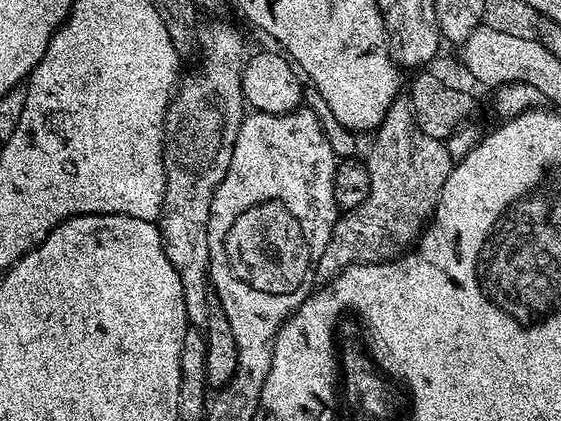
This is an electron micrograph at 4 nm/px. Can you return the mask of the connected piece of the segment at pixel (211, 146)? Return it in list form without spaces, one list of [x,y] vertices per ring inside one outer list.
[[[212,22],[209,26],[201,25],[198,30],[198,42],[204,46],[204,63],[200,70],[185,73],[178,82],[178,92],[173,93],[172,101],[164,117],[164,203],[160,209],[158,225],[160,238],[164,241],[164,251],[182,280],[182,296],[186,300],[188,321],[193,327],[204,326],[206,311],[206,292],[210,289],[208,276],[208,221],[210,204],[216,186],[226,176],[230,168],[230,156],[234,152],[234,140],[238,128],[246,117],[244,89],[240,83],[240,71],[244,54],[244,42],[240,34],[228,22]]]

